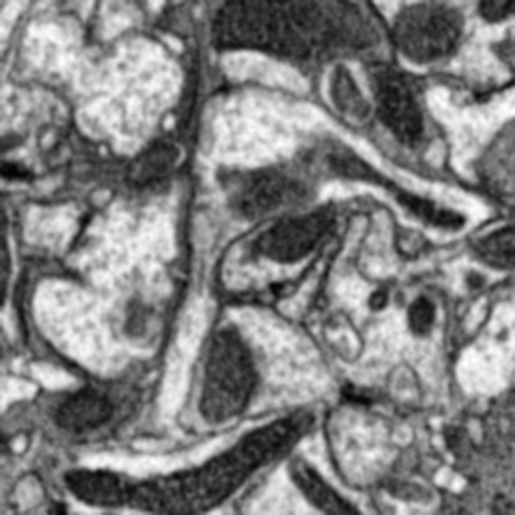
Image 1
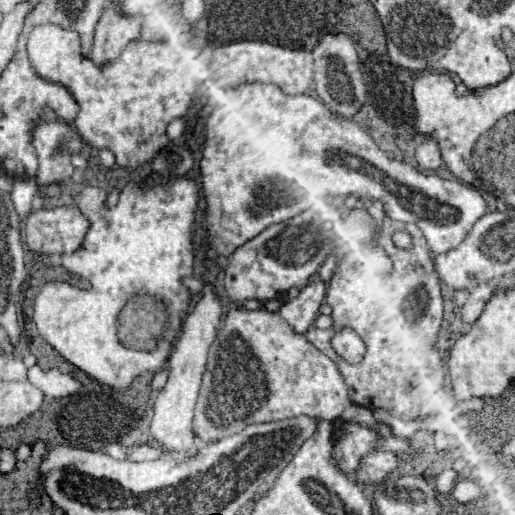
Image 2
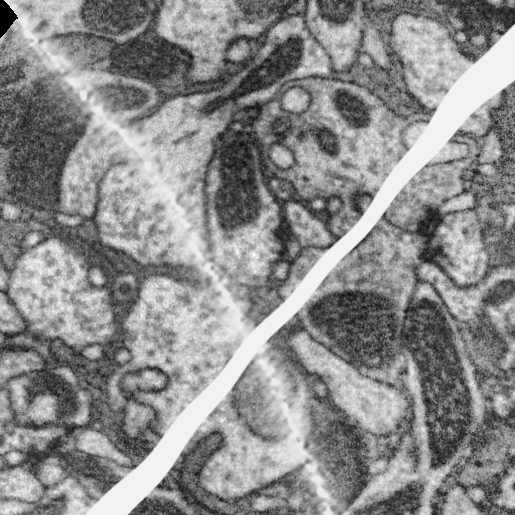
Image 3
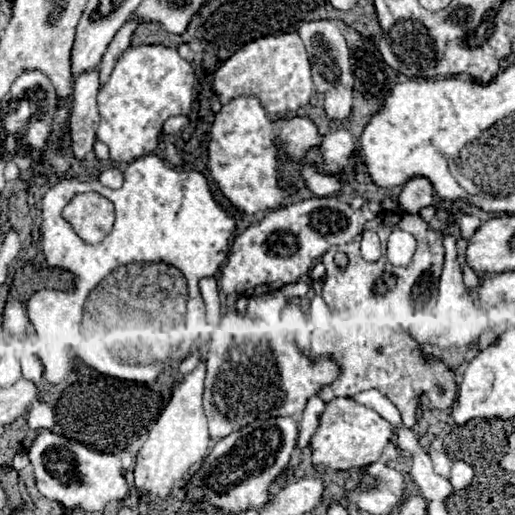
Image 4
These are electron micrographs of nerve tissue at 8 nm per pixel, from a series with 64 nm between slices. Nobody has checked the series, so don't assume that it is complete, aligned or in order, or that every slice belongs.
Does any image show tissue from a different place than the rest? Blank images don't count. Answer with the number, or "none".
none

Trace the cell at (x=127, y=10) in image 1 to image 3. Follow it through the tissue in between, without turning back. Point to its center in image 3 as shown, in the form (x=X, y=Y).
(x=6, y=317)

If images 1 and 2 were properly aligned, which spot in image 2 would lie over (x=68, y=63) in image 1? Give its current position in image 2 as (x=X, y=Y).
(x=72, y=69)

